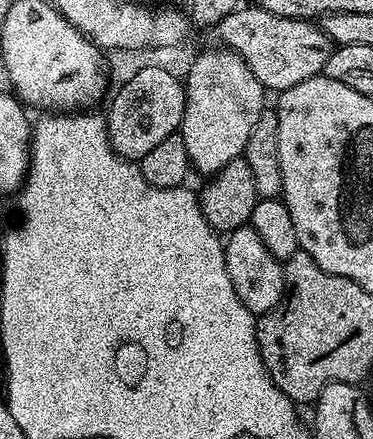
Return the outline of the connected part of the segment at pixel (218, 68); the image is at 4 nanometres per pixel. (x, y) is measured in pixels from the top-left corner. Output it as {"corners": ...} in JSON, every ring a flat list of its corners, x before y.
{"corners":[[225,47,208,49,200,53,192,61,188,69,188,77,184,81,184,94,186,95,186,107,184,118,179,127,180,138,186,143,188,152,188,164,193,170,196,169,203,175,217,173,226,163,241,156,246,147,246,139,250,139,250,131,254,131,254,123,258,123,258,115,266,108,265,87,254,77,254,72,239,56]]}

